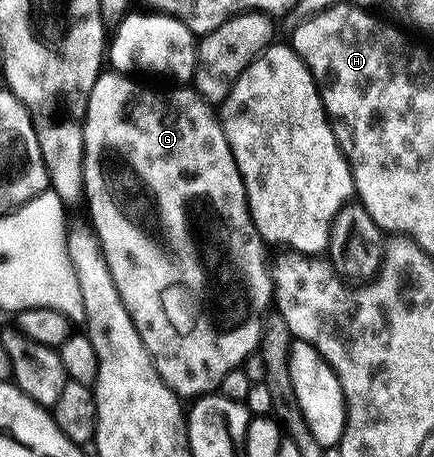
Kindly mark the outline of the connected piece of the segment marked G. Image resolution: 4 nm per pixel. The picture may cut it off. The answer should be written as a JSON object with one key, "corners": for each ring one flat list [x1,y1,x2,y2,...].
{"corners":[[103,71,100,72,97,83,93,83,87,104,87,119,83,122,85,209,91,212,89,225,99,239,99,247,109,267,109,275,113,275,117,295,121,295,121,303,125,303,125,311,129,311,129,319,133,319,133,327,137,327,137,335,141,335,141,343,145,343,161,379,180,398,194,399,216,392,221,379,225,379,229,371,240,368,243,360,258,350,265,328,267,304,270,306,273,301,272,270,269,268,269,257,267,261,267,253,263,250,263,236,257,231,247,206,241,171,237,171,233,151,225,139,225,131,212,102,191,87,150,89,139,81,142,80,126,73]]}

